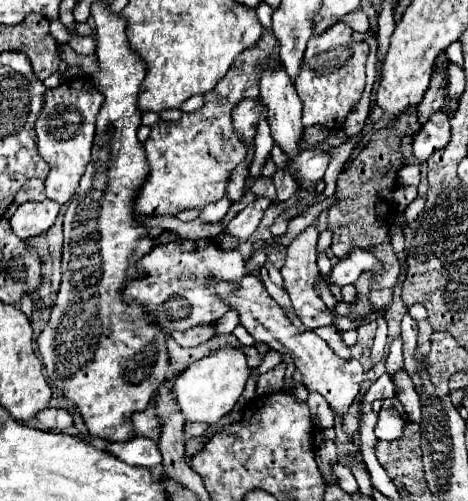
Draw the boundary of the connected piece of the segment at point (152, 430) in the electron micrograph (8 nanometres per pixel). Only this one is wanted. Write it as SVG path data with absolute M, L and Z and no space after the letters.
M149 404L149 408L145 408L143 412L133 412L131 426L133 426L135 436L145 436L153 442L159 440L159 420L155 416L153 404Z

